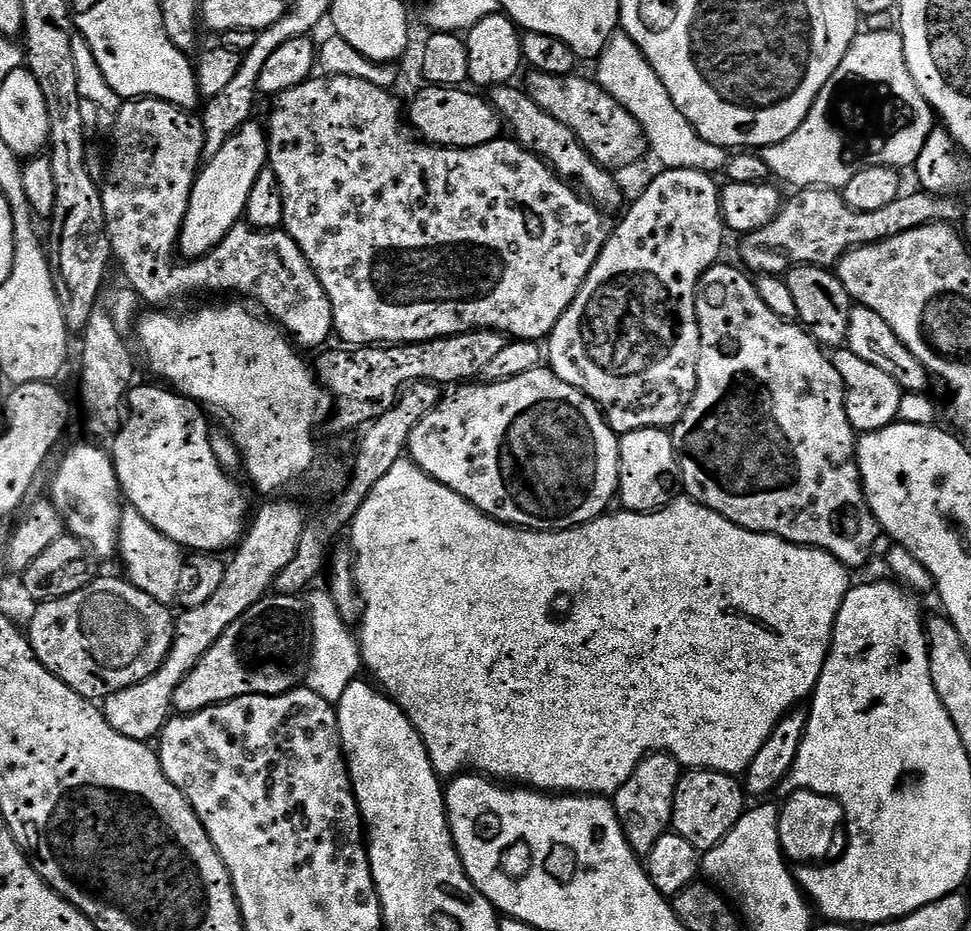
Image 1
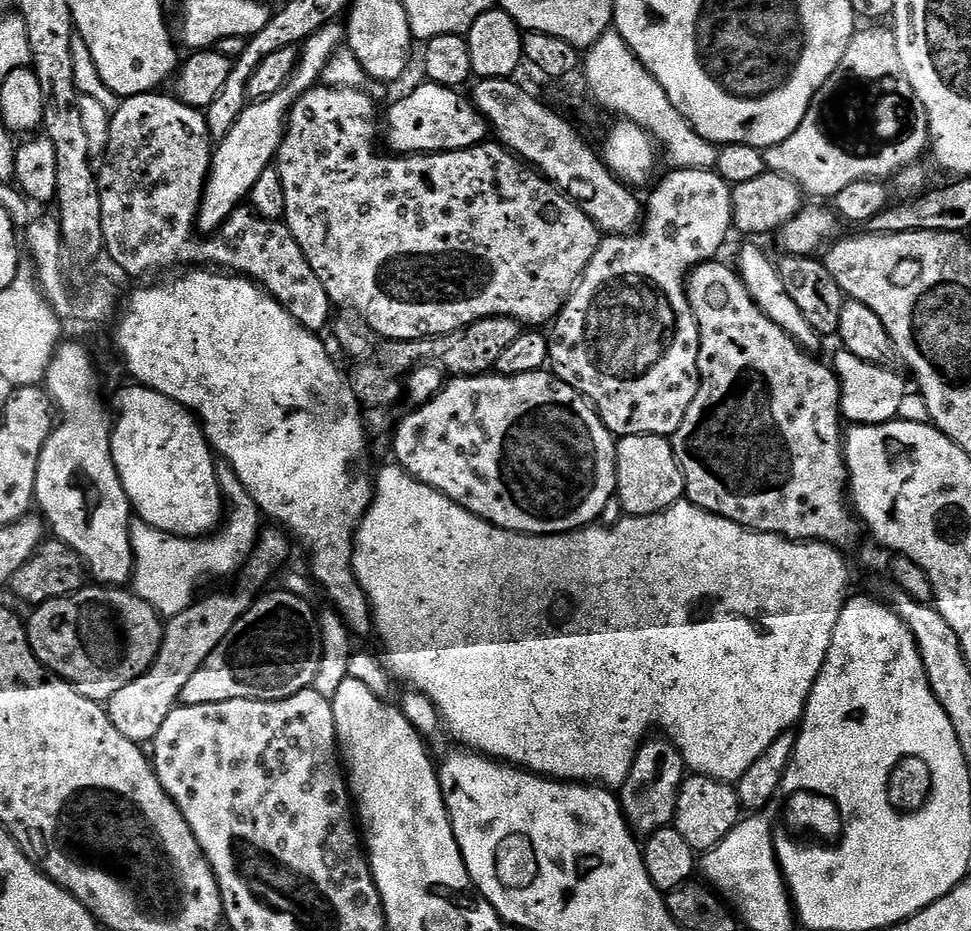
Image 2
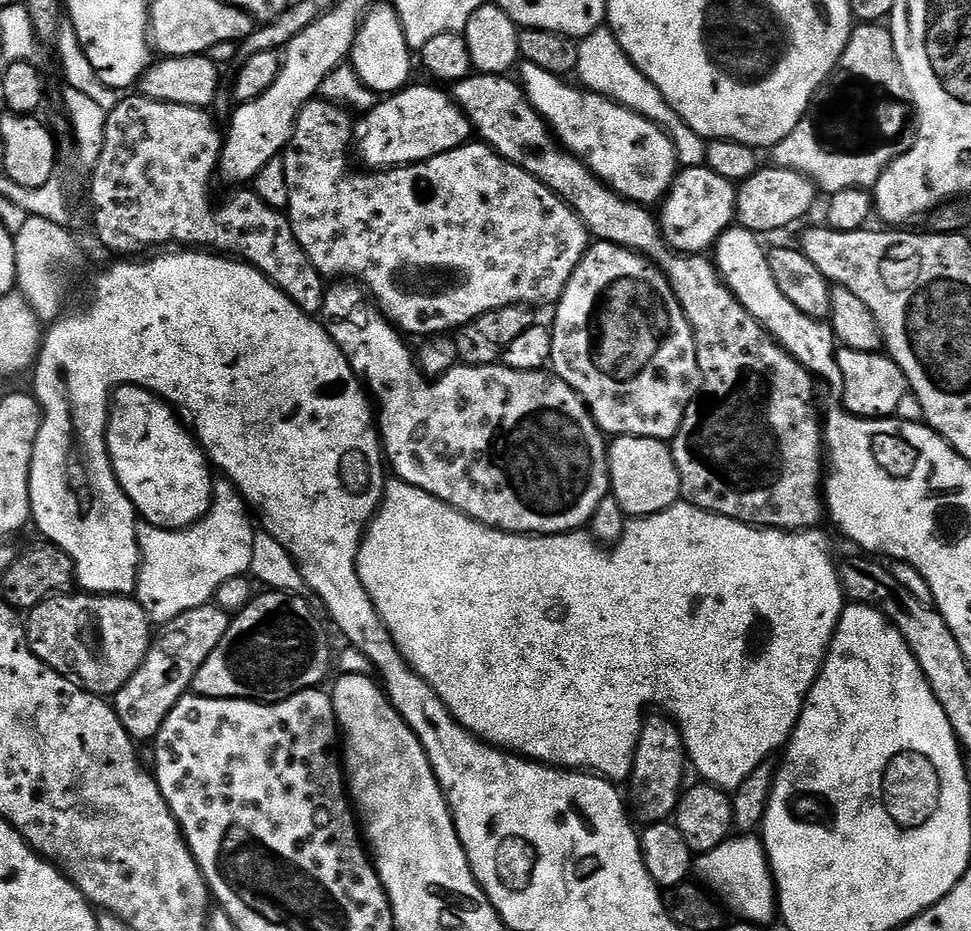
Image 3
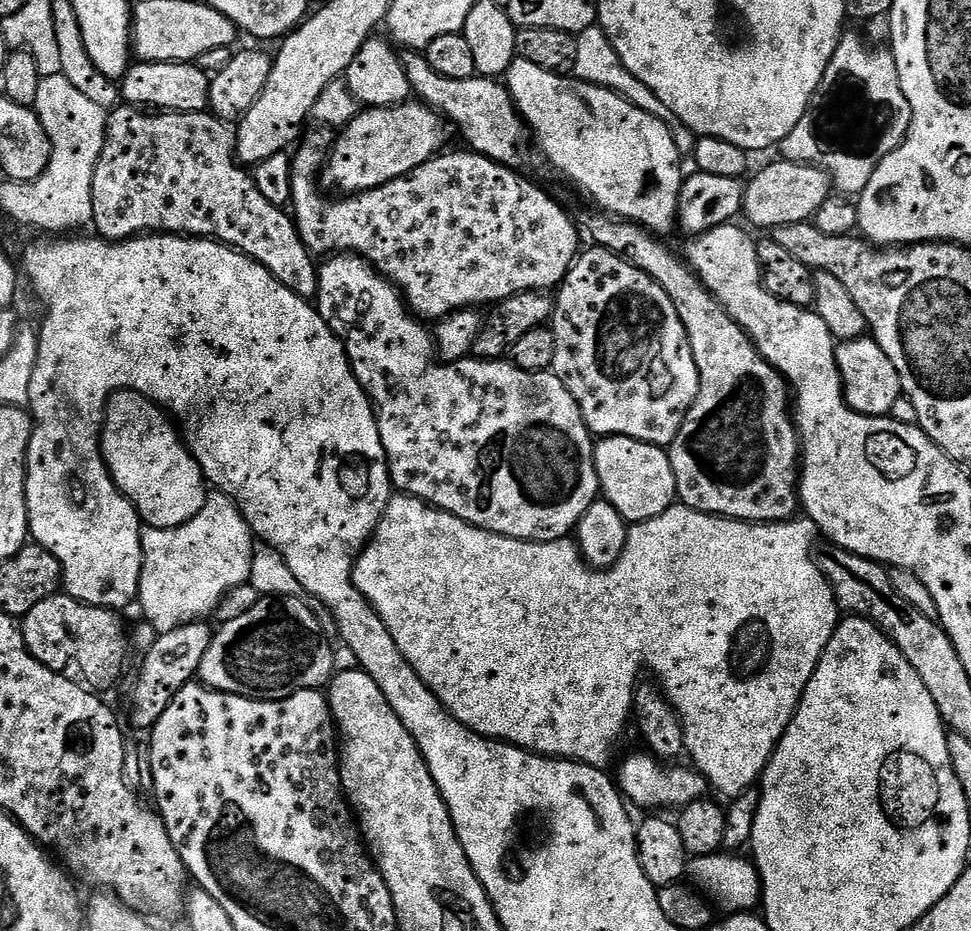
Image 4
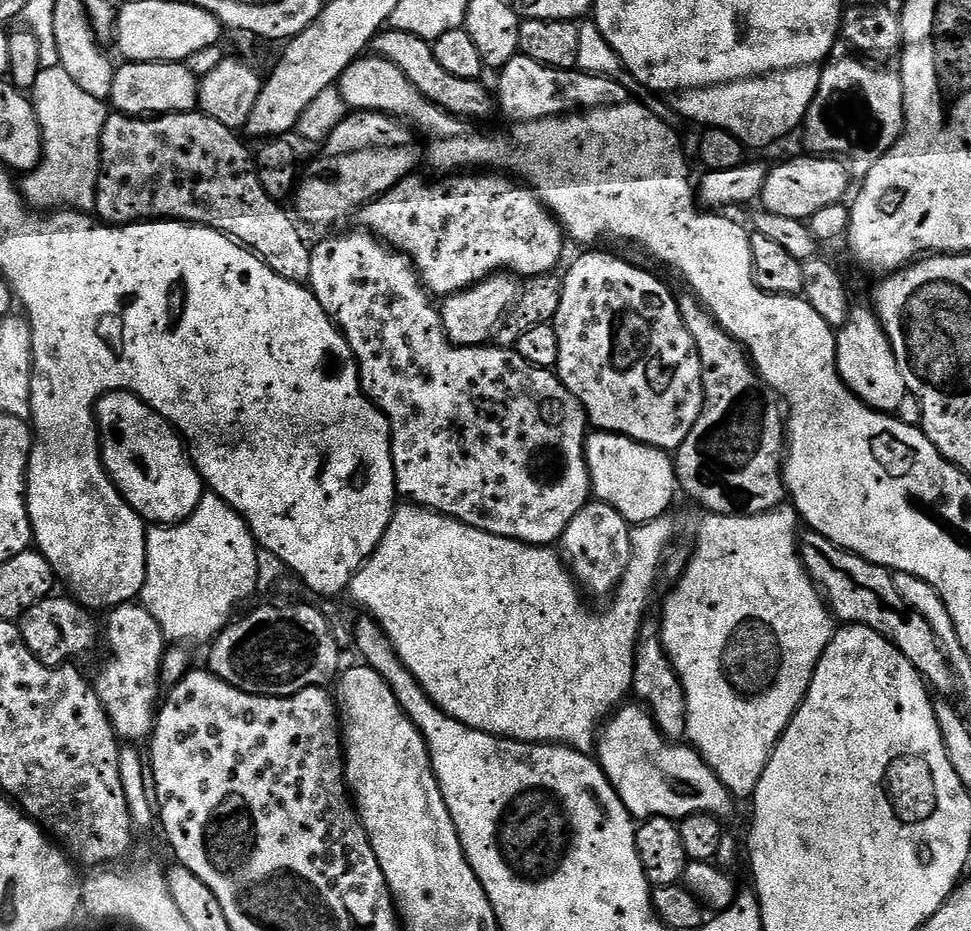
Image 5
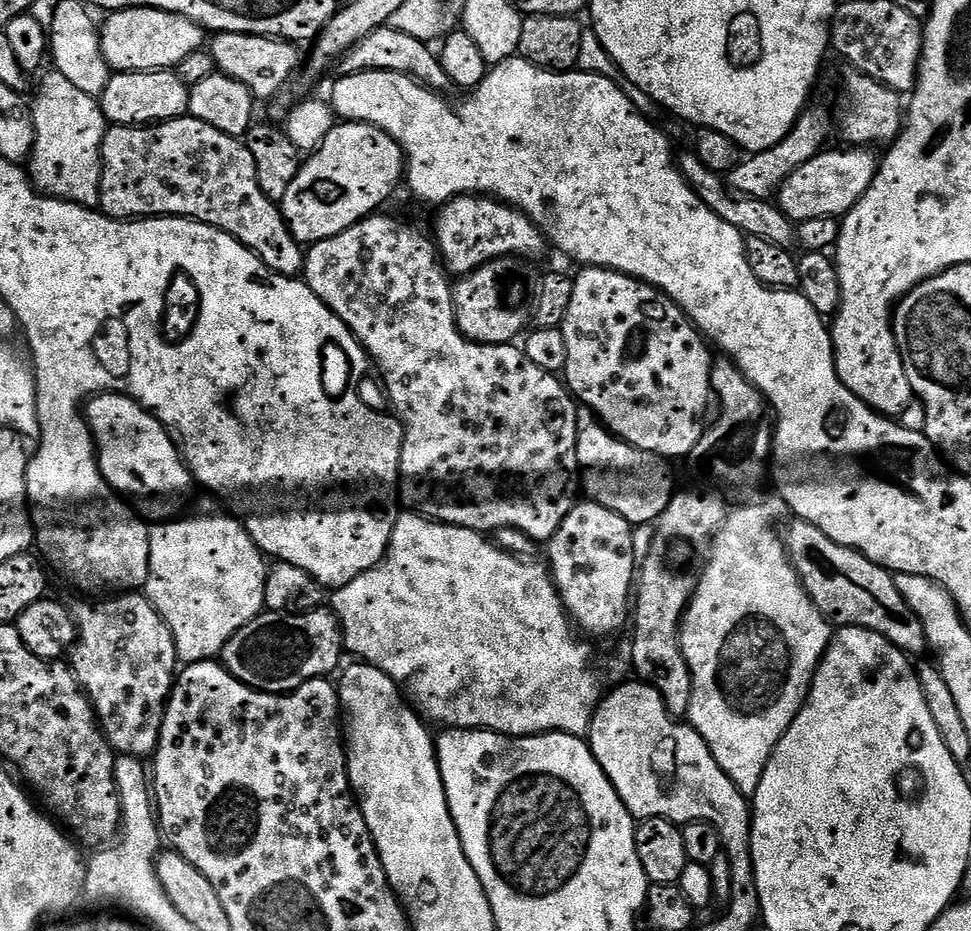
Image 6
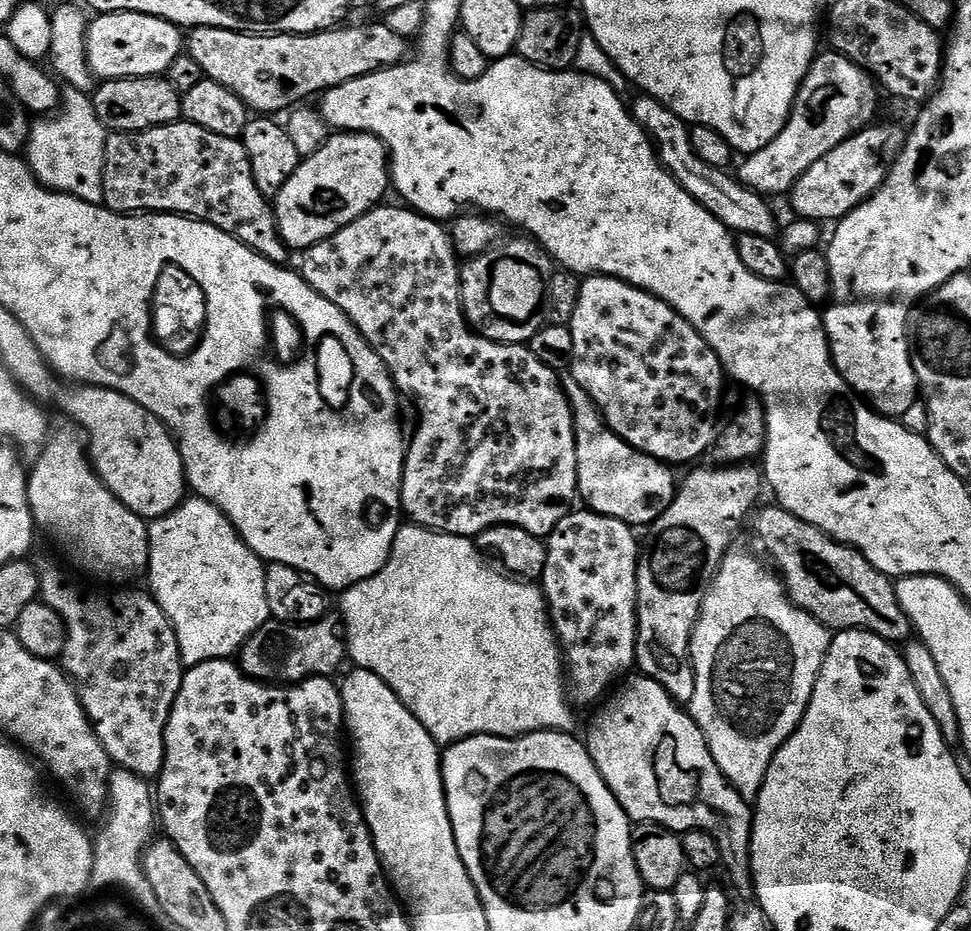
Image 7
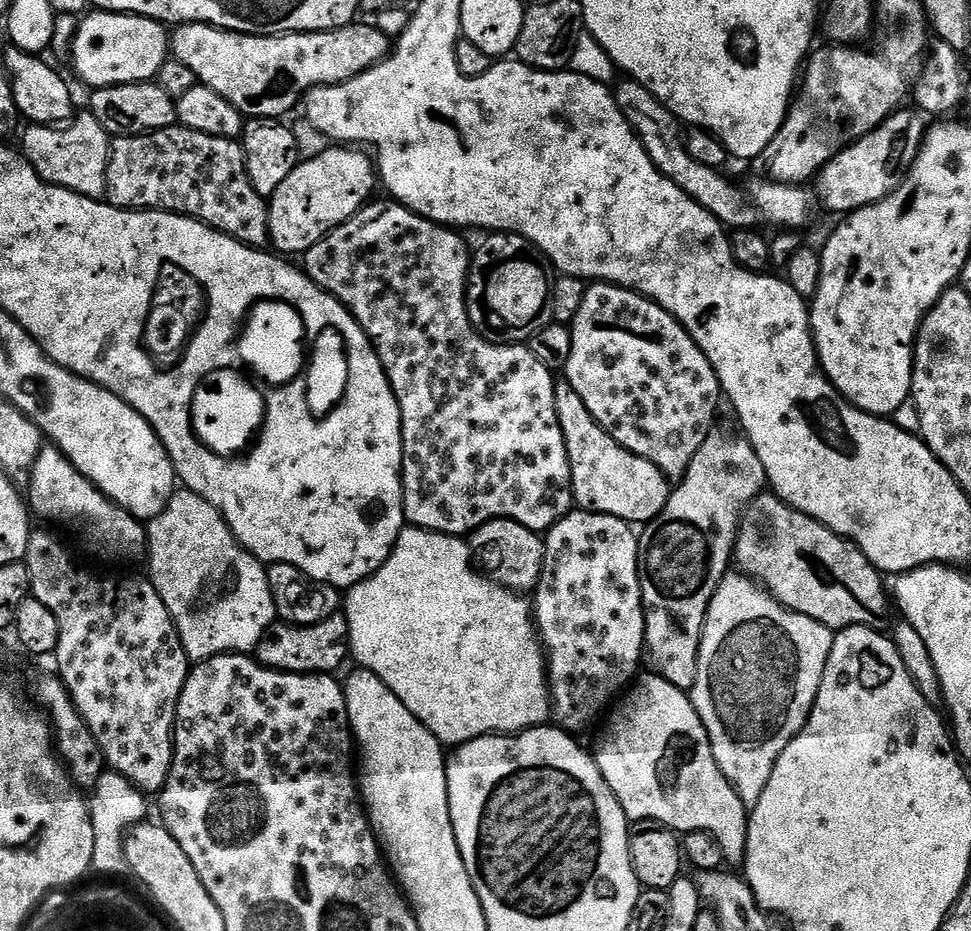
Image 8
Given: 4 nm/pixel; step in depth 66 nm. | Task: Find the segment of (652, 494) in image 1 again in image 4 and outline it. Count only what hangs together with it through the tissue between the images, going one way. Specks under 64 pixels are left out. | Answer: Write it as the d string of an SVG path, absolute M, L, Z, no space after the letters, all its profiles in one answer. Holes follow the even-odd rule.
M606 436L595 445L595 450L603 499L613 504L629 525L658 518L658 514L677 503L674 470L667 451L661 445L625 436Z

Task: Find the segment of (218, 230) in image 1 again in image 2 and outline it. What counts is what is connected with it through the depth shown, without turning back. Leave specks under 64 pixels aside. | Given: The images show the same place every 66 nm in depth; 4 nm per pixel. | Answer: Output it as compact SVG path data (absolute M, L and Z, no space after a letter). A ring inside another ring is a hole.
M333 22L304 41L298 52L296 73L286 82L286 86L270 98L249 103L242 110L238 122L234 122L230 134L226 134L226 138L215 145L208 181L204 184L204 196L200 200L198 228L201 233L211 234L218 231L224 221L230 218L230 214L243 205L240 203L243 200L245 203L251 197L254 182L258 182L258 174L270 167L280 150L286 117L292 103L306 90L317 87L323 67L336 49L341 47L345 36L345 29L339 23Z

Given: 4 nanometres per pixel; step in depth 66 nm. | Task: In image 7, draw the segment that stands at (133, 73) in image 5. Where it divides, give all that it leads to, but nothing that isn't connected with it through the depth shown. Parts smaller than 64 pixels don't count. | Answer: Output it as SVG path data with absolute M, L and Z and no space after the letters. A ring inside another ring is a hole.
M163 75L131 76L121 80L103 81L91 93L92 105L109 133L144 132L163 124L174 124L181 119L181 93Z

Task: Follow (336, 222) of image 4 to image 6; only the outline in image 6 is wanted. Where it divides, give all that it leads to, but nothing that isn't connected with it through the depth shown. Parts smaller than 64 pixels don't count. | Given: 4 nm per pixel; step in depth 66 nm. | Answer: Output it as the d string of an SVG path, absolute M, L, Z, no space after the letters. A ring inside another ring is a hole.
M483 194L455 196L437 212L434 243L445 269L456 278L499 256L536 258L546 248L544 233L525 212Z

